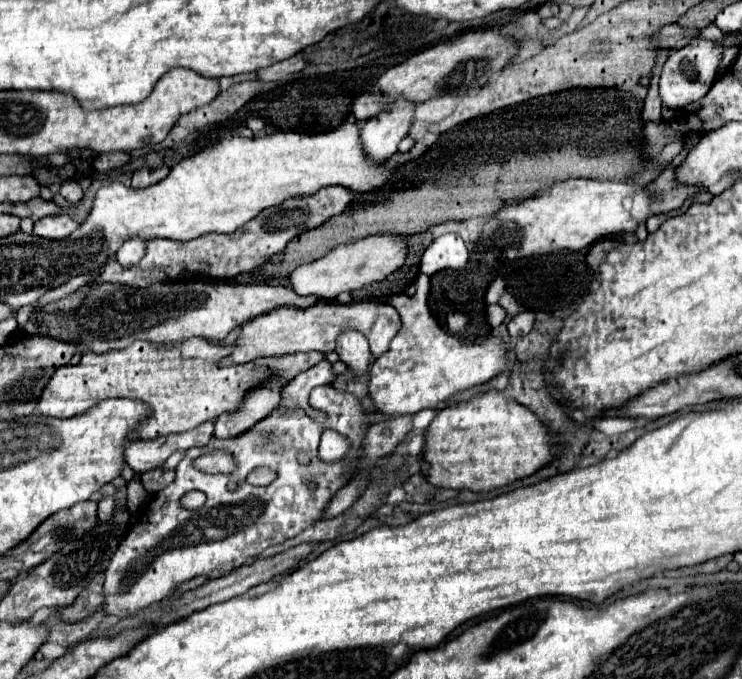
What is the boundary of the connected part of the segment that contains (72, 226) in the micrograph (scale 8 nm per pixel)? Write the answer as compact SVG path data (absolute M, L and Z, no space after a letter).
M66 214L44 216L38 222L34 222L34 234L42 236L42 238L50 238L50 240L60 240L60 238L66 238L68 234L72 234L72 230L76 230L76 226L78 226L78 222L74 222Z

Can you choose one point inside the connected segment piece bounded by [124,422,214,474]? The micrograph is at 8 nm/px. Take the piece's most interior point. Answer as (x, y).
(141, 456)

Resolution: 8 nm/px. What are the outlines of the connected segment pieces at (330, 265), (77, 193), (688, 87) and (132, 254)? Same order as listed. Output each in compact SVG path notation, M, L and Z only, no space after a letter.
M376 234L376 236L368 236L354 244L338 246L336 250L330 250L326 256L314 260L310 264L298 266L290 274L290 284L292 284L294 292L300 296L316 294L318 298L334 300L334 296L338 296L340 292L358 290L366 284L384 280L388 274L392 274L396 268L400 268L404 264L404 258L406 258L406 240L404 238L392 238L390 234L382 234L382 236Z
M74 180L64 182L62 188L60 188L60 194L62 194L70 204L76 204L76 202L82 200L82 188L80 188Z
M692 40L688 46L674 50L660 74L660 100L666 108L670 110L680 110L700 98L706 96L706 92L712 88L716 70L722 60L722 44L720 42L710 42L710 40Z
M128 240L124 242L124 246L116 252L116 262L124 268L132 268L136 266L142 256L144 256L144 250L146 250L146 242L140 242L140 240Z

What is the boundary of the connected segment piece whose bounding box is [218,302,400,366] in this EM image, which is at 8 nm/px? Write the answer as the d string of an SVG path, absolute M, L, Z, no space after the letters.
M318 302L310 308L276 308L268 314L262 314L254 318L252 322L246 322L234 342L234 350L228 358L222 358L220 366L232 366L232 364L244 364L254 358L262 356L284 356L292 352L308 352L308 350L320 350L320 352L332 352L334 340L344 330L344 326L352 326L366 334L370 342L370 352L374 358L378 358L384 350L388 350L390 340L400 330L400 316L394 306L390 304L374 304L374 302L356 302L356 304L336 304L336 302Z

